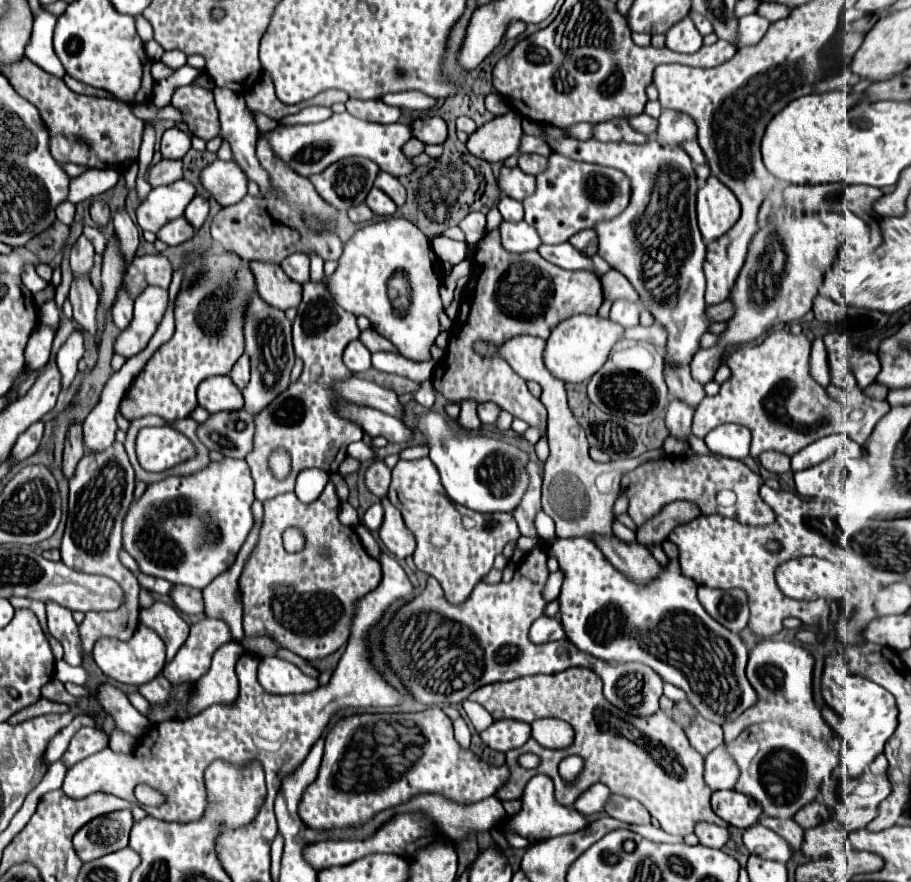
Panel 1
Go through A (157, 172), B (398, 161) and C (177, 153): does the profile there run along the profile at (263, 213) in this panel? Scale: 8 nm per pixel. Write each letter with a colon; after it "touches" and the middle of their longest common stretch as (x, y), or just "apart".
A: apart
B: touches (283, 160)
C: apart

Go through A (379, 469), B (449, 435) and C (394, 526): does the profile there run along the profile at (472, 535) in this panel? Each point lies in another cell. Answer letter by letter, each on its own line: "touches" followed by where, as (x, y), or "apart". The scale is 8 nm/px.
A: touches (390, 483)
B: touches (455, 501)
C: touches (404, 523)

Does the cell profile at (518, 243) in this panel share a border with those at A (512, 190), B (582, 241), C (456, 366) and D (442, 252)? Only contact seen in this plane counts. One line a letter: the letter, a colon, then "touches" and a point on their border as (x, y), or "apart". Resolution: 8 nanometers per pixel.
A: apart
B: apart
C: touches (507, 249)
D: apart

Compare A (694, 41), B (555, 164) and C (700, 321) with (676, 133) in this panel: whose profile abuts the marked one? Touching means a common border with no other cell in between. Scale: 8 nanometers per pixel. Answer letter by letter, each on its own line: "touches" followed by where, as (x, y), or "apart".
A: apart
B: apart
C: touches (665, 145)

